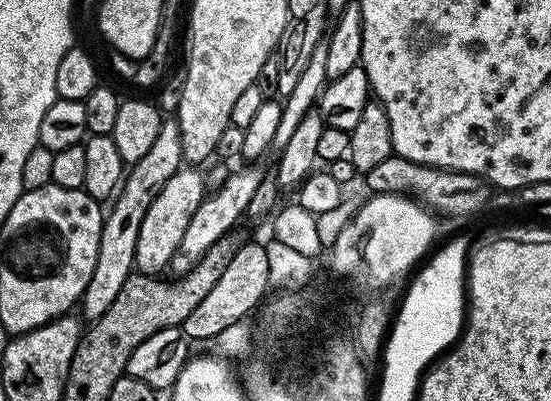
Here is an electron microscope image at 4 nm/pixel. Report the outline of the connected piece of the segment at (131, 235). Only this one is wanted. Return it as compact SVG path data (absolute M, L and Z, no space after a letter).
M163 121L160 132L152 144L152 149L145 154L139 162L133 163L125 175L124 181L113 199L114 207L108 210L102 224L100 236L100 252L96 256L96 268L92 272L92 280L88 280L88 288L82 293L80 299L81 317L93 320L104 316L112 300L120 293L124 280L135 269L136 244L140 236L140 224L156 196L168 184L170 177L183 169L184 159L180 148L180 128L177 121Z

